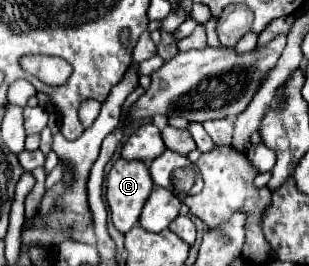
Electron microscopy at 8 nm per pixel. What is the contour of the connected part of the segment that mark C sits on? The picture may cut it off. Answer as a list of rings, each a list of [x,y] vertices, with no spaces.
[[[119,158],[113,164],[111,172],[107,174],[107,204],[113,214],[111,220],[121,234],[127,234],[139,222],[141,208],[147,202],[151,192],[153,192],[153,180],[151,180],[151,174],[149,174],[149,168],[145,162],[141,162],[141,160],[127,162],[127,160]]]

